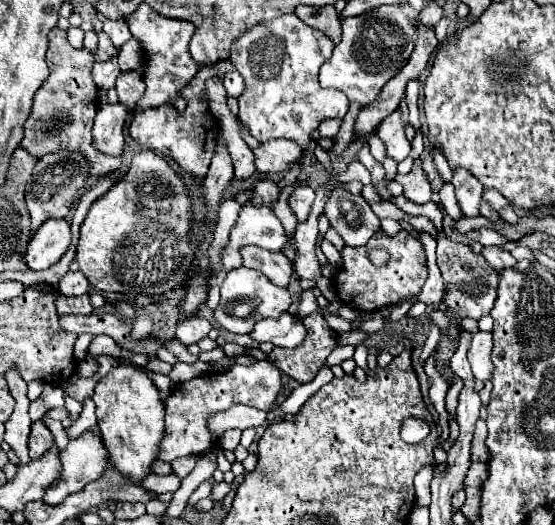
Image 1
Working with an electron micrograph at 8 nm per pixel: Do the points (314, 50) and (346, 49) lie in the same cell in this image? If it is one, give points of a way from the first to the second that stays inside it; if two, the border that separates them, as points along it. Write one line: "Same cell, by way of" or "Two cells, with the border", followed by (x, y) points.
Two cells, with the border (335, 44), (330, 59), (320, 69), (318, 79), (322, 87), (343, 91), (346, 97), (348, 97), (349, 102)

